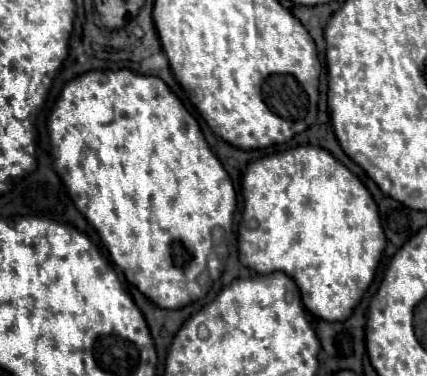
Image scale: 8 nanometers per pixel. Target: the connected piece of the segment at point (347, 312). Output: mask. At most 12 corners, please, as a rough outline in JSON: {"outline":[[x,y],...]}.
{"outline":[[328,151],[250,163],[240,261],[348,319],[386,245]]}

